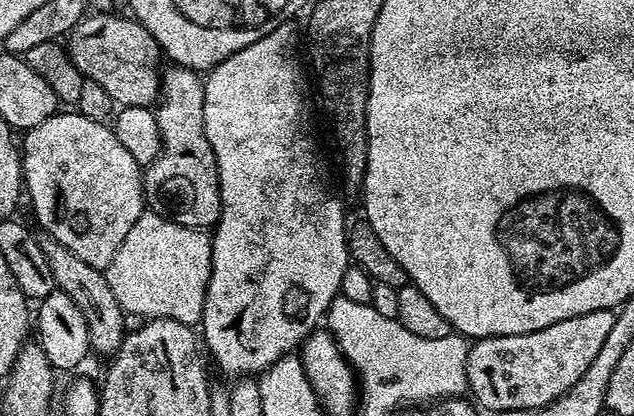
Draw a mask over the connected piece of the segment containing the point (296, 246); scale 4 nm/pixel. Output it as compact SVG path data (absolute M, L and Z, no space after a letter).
M285 23L279 25L274 31L270 31L262 39L258 39L254 43L250 43L250 47L246 47L242 51L238 51L234 55L230 55L224 61L221 61L219 65L215 66L207 74L204 81L204 126L206 127L206 139L210 139L210 147L214 151L216 156L216 166L220 172L220 220L216 222L214 226L214 232L211 234L212 239L212 274L209 277L208 290L205 295L205 307L202 320L202 328L204 327L204 333L202 329L202 341L208 349L212 352L212 357L216 360L216 365L225 373L229 379L244 378L249 375L259 375L264 370L270 368L274 362L281 360L285 355L297 348L303 342L304 338L310 336L312 333L317 332L318 326L316 325L325 320L328 315L328 309L332 306L332 300L335 297L340 296L340 284L342 283L342 275L346 275L350 264L350 258L348 255L348 235L346 232L346 220L344 221L344 205L340 202L340 197L336 193L332 193L330 186L324 182L324 173L320 170L320 161L316 158L316 145L312 142L312 137L308 134L308 129L304 126L304 112L308 109L308 101L304 98L304 73L306 77L306 69L300 66L300 61L296 58L296 29L292 26L292 23Z

